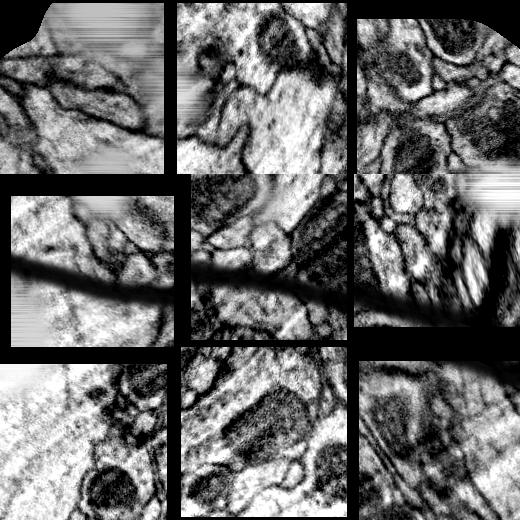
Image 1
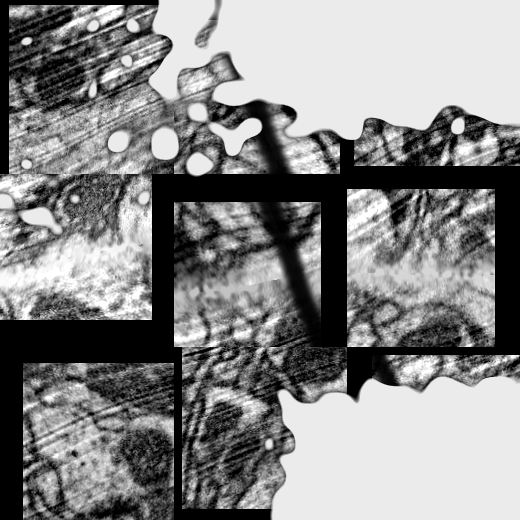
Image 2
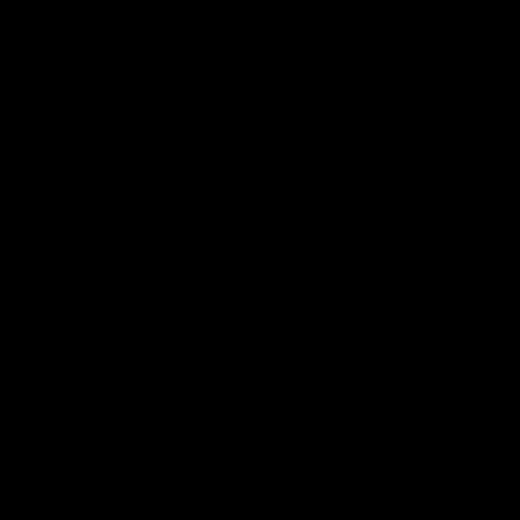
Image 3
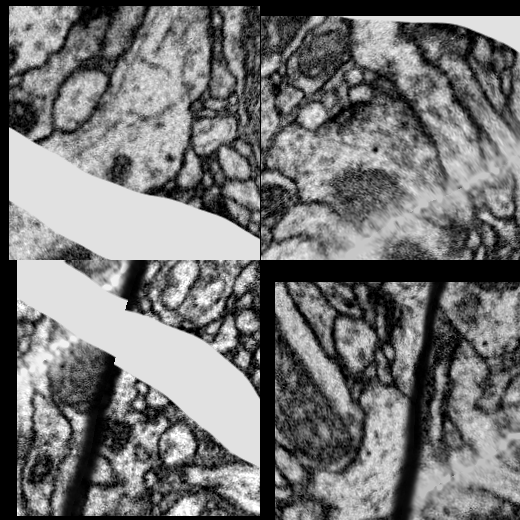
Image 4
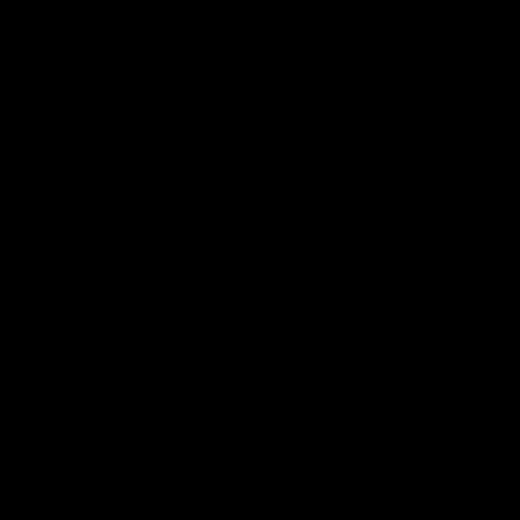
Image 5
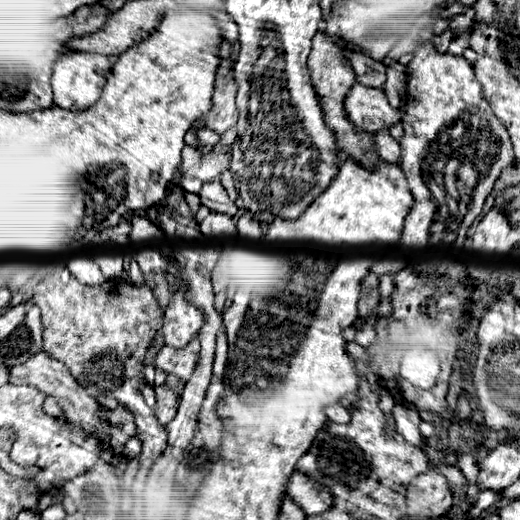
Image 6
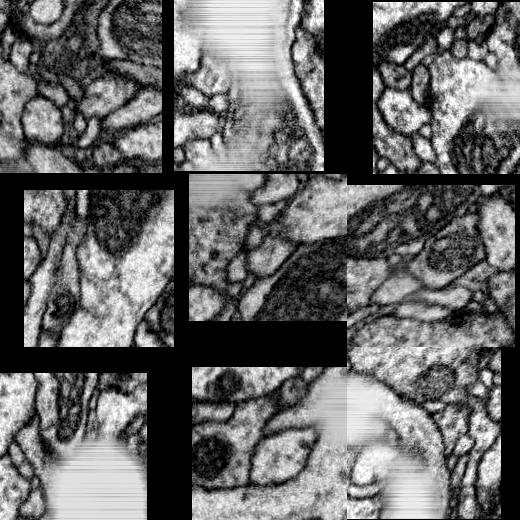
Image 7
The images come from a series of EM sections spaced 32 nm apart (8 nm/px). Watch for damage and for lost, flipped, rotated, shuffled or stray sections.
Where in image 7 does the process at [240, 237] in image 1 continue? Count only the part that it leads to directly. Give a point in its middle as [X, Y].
[281, 186]

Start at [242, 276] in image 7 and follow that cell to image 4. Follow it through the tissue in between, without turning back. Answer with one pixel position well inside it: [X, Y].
[481, 49]

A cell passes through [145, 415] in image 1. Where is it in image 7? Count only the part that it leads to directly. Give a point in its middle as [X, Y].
[400, 287]

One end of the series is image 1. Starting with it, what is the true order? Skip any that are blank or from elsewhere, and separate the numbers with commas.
1, 2, 4, 6, 7

